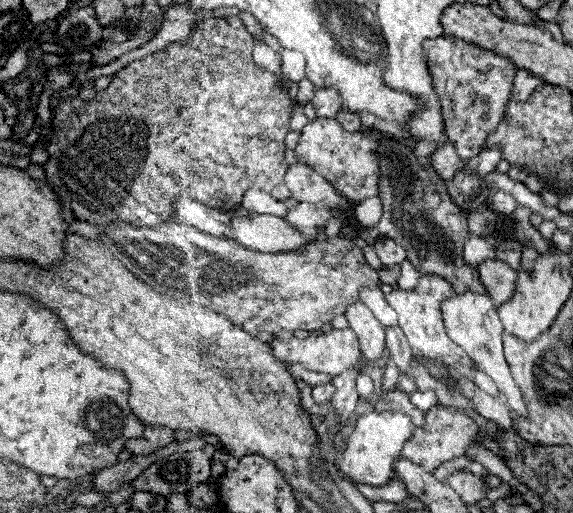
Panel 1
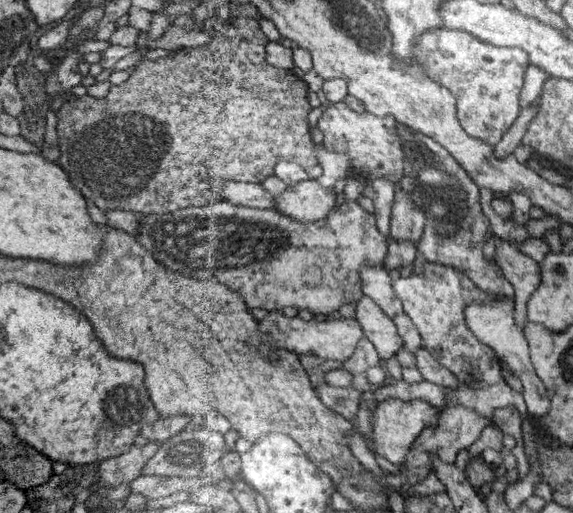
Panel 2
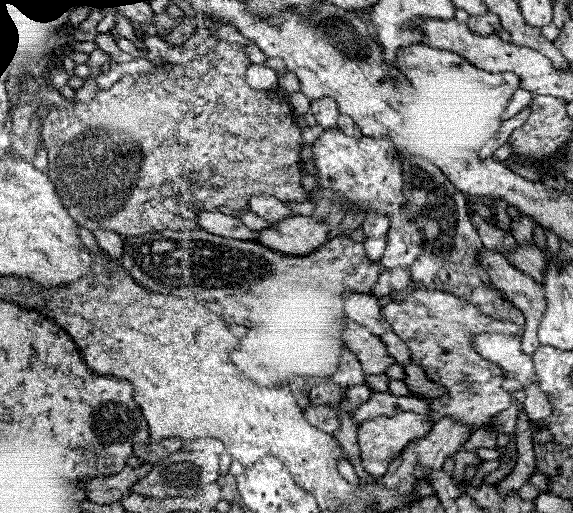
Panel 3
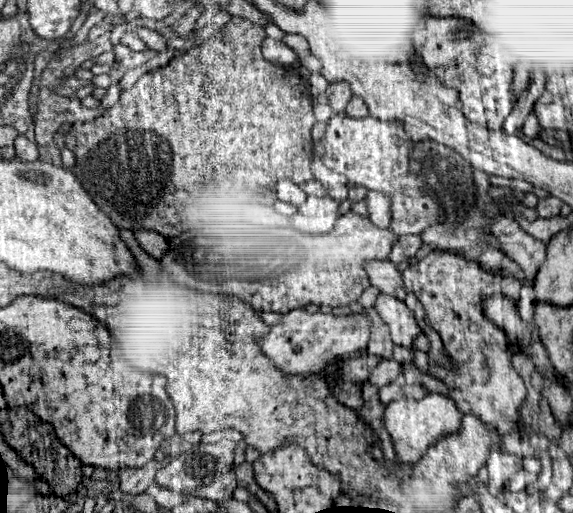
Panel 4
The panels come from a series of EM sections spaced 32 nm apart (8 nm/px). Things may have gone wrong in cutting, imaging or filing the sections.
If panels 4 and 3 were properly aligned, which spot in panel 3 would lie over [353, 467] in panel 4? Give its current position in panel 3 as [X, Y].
[327, 489]

